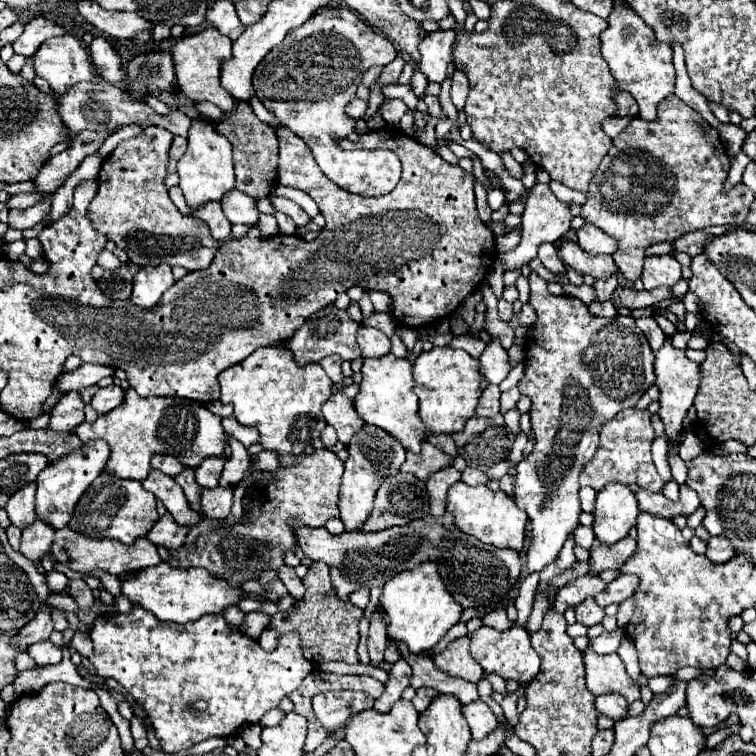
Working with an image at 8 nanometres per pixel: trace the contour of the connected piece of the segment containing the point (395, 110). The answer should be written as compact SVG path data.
M388 99L382 107L380 107L380 115L388 125L398 125L400 117L406 113L406 105L400 99Z

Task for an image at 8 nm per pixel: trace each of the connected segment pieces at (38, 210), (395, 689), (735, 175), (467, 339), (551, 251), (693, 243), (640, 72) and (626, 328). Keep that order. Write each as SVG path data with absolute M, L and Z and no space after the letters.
M42 201L42 205L30 207L30 209L10 209L8 211L8 227L12 229L30 229L36 223L40 223L50 211L50 205L46 201Z
M404 659L392 663L392 669L388 671L386 691L382 693L380 699L374 701L374 709L378 713L388 713L392 709L392 705L400 699L402 691L410 685L410 673L412 673L412 669Z
M738 151L734 157L732 157L732 167L730 167L730 175L728 175L728 181L726 181L726 189L734 187L736 183L740 183L742 179L742 173L746 169L746 165L750 163L750 159L744 155L744 151Z
M468 333L454 337L454 339L450 341L450 345L464 349L466 353L470 353L470 355L476 357L476 359L482 355L482 351L484 351L484 347L486 347L486 343L478 343L478 337L476 337L476 335L468 335Z
M550 243L542 245L540 251L538 251L538 259L540 259L542 265L548 267L554 275L560 275L560 277L566 275L566 265L564 265L564 261L558 257L556 245L550 245Z
M710 227L710 229L686 233L686 235L682 235L680 239L676 239L676 241L672 243L672 245L674 245L674 251L680 251L680 253L686 253L686 255L694 257L694 255L702 253L706 239L710 239L712 235L724 233L724 231L728 231L728 229L730 229L730 227Z
M614 7L608 17L608 29L602 33L602 57L610 65L610 73L618 85L632 93L640 105L640 119L656 121L656 105L674 93L676 71L672 65L672 49L666 43L656 43L654 29L648 27L630 7Z
M530 273L528 277L530 281L530 305L536 309L536 323L534 323L534 329L530 327L528 331L528 341L526 341L526 375L524 379L518 383L518 389L522 395L528 395L532 399L532 409L530 409L530 415L532 415L532 429L534 429L534 435L536 435L536 447L534 451L524 457L518 465L516 465L516 485L514 485L514 497L516 497L516 505L520 509L524 509L528 513L528 519L532 523L532 535L530 535L530 547L526 551L526 567L528 567L528 573L540 573L546 565L550 565L552 561L556 561L558 553L562 551L562 545L566 541L566 537L578 527L578 515L582 513L580 509L580 497L578 497L578 489L580 489L580 483L578 483L578 475L580 471L584 469L584 465L594 457L596 449L598 449L598 435L600 435L600 427L606 423L606 419L612 419L618 411L622 409L628 409L628 407L634 407L638 403L638 399L642 397L642 393L646 393L646 389L650 385L654 385L654 353L644 337L644 333L636 327L634 319L628 317L628 315L616 315L614 319L604 319L604 317L594 317L588 313L588 307L576 299L576 297L556 297L548 291L546 287L546 281L542 277L538 277L536 273Z

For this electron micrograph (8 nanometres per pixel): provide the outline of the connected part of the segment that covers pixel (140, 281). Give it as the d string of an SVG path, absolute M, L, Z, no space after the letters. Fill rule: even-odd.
M162 263L158 267L142 267L136 275L134 275L134 291L130 301L138 307L144 309L152 309L154 305L158 305L162 293L174 283L172 279L172 269L170 265Z

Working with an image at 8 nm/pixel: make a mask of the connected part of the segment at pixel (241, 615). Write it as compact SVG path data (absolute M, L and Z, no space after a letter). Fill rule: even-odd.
M232 605L222 612L222 616L230 626L240 627L246 615L237 605Z

